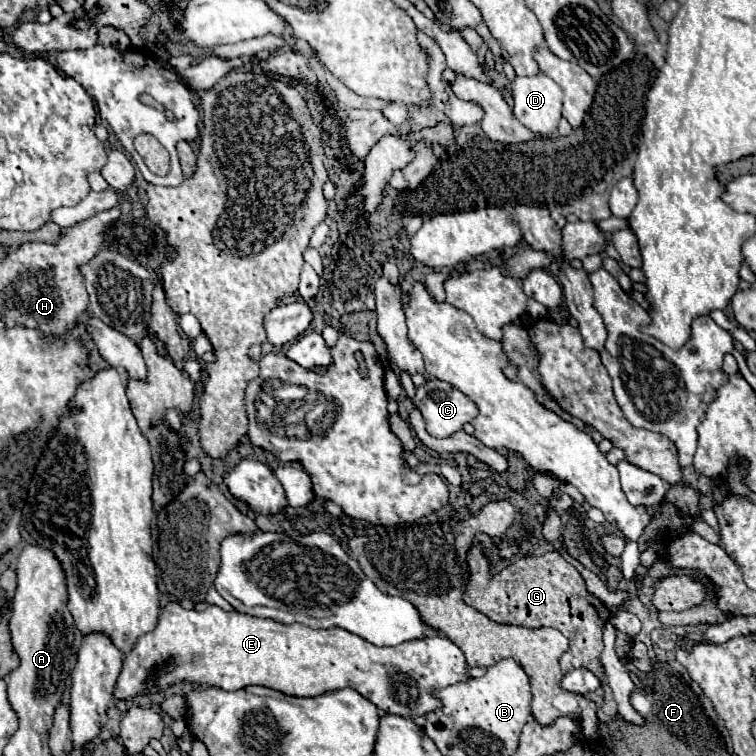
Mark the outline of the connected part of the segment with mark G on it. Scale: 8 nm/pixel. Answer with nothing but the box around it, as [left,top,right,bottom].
[465,545,609,675]

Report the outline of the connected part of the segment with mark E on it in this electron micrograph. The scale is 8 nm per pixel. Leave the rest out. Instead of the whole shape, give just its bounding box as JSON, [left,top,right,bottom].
[115,603,469,717]

